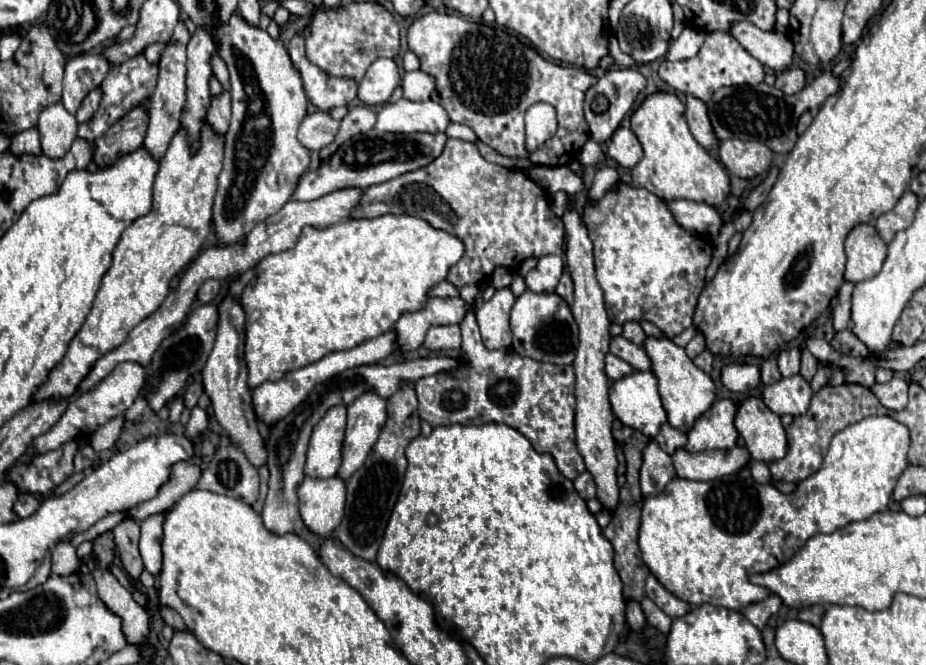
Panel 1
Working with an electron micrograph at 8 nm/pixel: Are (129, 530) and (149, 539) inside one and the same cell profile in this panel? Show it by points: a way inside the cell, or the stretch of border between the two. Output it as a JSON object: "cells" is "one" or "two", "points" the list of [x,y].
{"cells":"two","points":[[139,523],[141,528],[139,537],[139,551],[145,569]]}

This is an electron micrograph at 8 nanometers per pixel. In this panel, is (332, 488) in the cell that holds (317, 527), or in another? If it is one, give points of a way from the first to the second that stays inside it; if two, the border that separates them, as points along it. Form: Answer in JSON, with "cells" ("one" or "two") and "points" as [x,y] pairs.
{"cells":"one","points":[[329,509]]}

